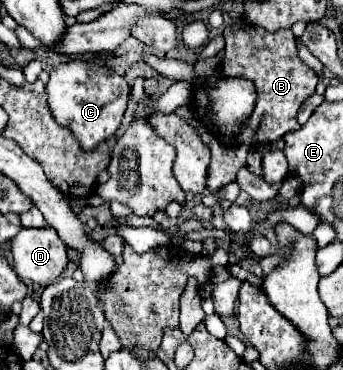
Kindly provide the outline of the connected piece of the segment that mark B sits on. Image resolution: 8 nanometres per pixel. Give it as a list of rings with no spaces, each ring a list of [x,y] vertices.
[[[226,27],[226,51],[224,51],[224,63],[222,63],[222,75],[234,75],[234,77],[248,77],[256,85],[256,109],[244,123],[244,129],[240,133],[240,141],[252,143],[252,147],[260,143],[272,143],[280,137],[284,137],[290,131],[300,129],[300,123],[296,121],[296,113],[300,105],[314,95],[314,89],[318,85],[318,75],[314,69],[310,69],[300,57],[296,49],[296,37],[290,29],[282,29],[276,33],[264,33],[260,27]]]

